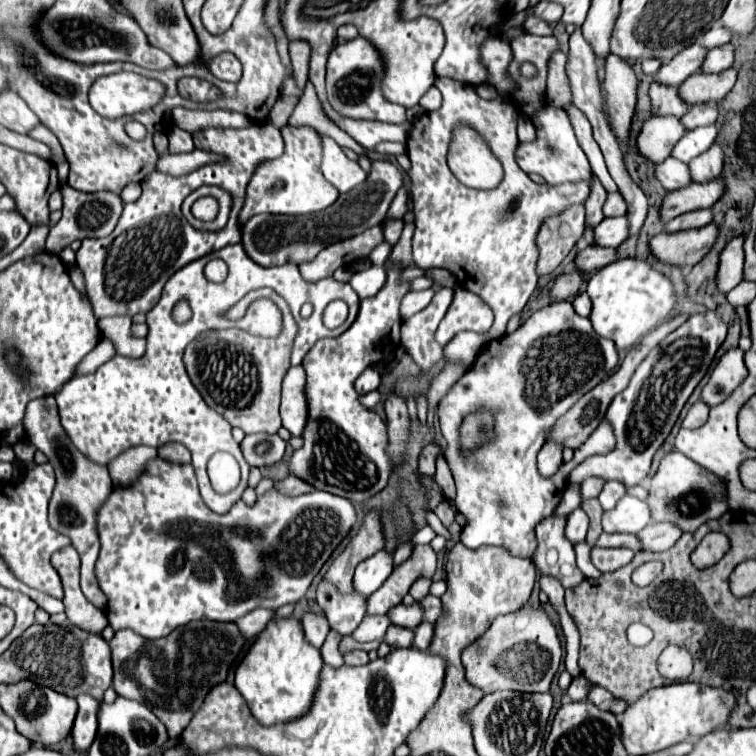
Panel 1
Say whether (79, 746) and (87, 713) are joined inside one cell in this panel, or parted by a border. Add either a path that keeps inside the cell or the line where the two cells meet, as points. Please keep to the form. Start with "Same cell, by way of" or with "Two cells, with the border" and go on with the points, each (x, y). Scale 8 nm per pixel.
Same cell, by way of (80, 728)

